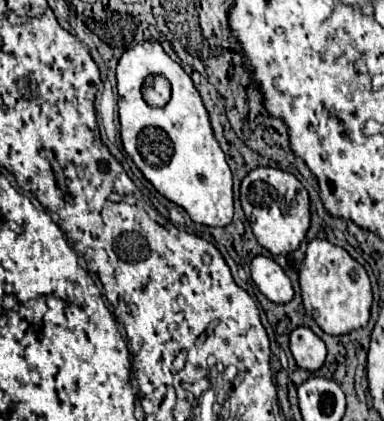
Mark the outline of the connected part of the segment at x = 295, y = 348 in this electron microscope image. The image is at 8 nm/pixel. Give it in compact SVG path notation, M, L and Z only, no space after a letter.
M298 327L290 333L290 351L298 363L308 371L316 371L324 365L326 345L324 341L308 327Z

